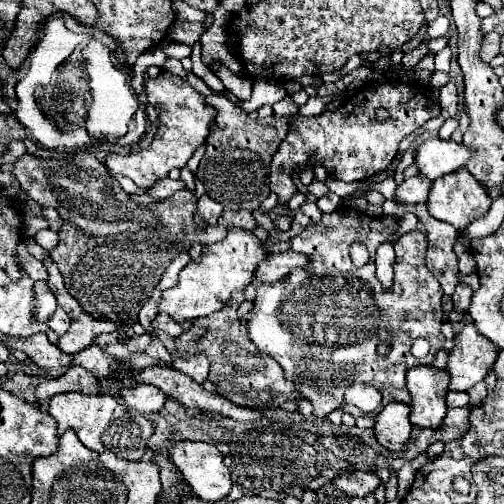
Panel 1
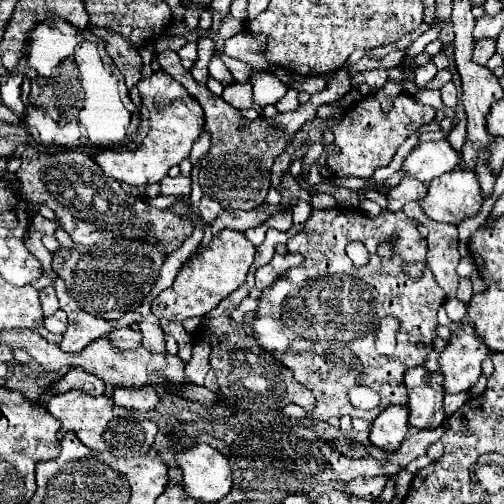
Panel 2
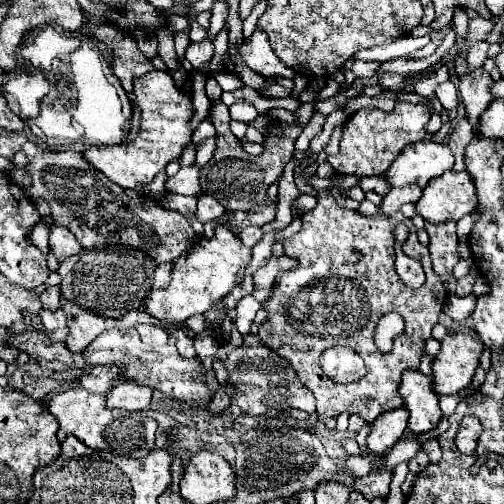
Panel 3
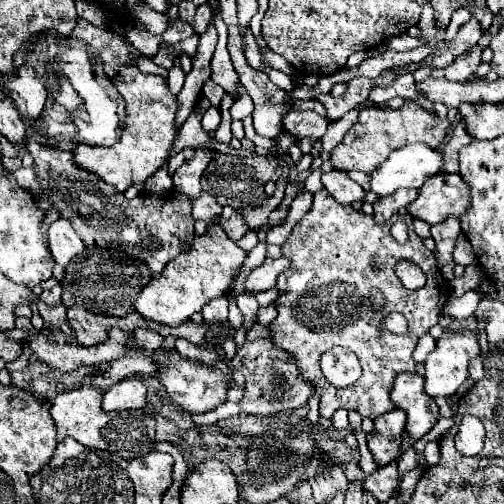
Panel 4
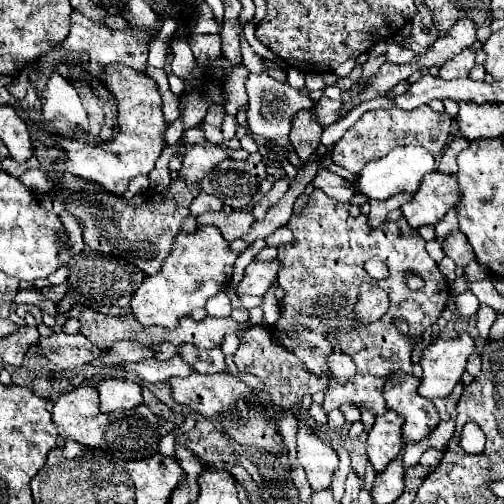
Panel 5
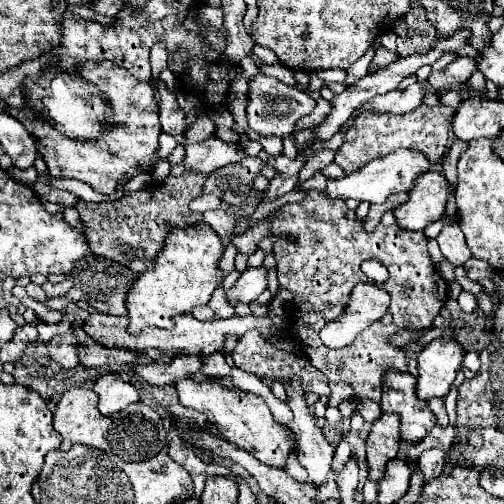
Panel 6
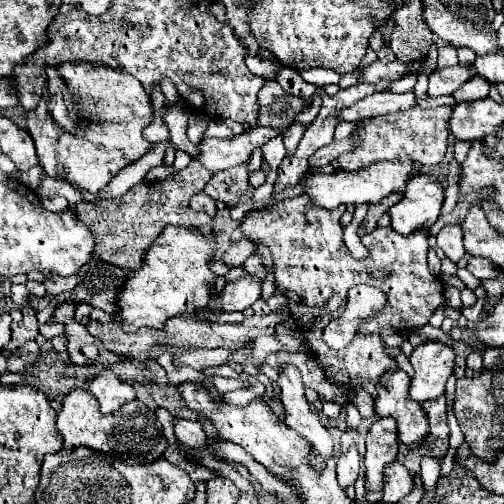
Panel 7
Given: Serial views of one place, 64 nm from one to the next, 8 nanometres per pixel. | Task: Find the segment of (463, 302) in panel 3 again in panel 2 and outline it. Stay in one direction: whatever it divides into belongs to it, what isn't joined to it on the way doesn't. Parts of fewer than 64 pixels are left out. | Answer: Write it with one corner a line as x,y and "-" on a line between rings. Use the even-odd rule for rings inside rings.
456,298
446,302
446,310
448,310
448,316
452,316
452,320
454,320
454,322
462,320
462,318
464,318
464,314
466,314
466,306
462,306
462,304
458,304
458,302
456,302
456,304
450,304
450,302
456,302

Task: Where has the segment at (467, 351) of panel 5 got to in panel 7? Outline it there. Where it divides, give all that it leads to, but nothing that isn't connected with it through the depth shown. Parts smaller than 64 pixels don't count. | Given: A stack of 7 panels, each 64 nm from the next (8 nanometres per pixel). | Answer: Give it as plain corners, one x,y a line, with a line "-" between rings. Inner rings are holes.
428,340
414,348
410,362
416,376
410,384
410,398
416,402
434,400
444,394
446,380
454,374
454,350
440,340

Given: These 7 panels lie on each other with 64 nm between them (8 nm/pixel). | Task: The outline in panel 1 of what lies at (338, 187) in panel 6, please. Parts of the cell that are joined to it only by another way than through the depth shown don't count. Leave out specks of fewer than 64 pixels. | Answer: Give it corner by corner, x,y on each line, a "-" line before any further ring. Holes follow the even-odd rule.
430,138
418,146
414,162
424,176
436,180
444,174
452,174
458,168
464,168
468,158
470,150
466,144
454,142
452,138

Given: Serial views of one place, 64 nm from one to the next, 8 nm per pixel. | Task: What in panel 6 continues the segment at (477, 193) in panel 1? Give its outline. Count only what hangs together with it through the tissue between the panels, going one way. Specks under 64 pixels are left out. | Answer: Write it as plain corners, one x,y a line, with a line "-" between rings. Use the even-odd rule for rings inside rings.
426,172
408,194
408,202
394,210
396,224
408,230
424,230
428,224
440,220
446,210
446,198
452,186
438,172

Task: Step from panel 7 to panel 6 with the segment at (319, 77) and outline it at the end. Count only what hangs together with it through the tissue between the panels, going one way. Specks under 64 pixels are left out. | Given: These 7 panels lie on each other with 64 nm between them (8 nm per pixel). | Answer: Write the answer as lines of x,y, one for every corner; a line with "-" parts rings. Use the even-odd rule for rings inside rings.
332,68
332,70
320,70
316,72
324,82
344,82
346,80
346,70
342,68

